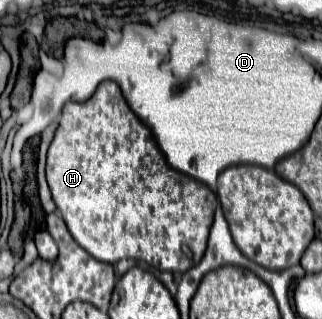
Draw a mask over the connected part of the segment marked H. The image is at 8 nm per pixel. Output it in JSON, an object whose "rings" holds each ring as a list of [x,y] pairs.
{"rings":[[[104,81],[98,85],[96,93],[84,101],[84,103],[66,103],[64,109],[62,109],[62,117],[60,117],[60,123],[58,123],[58,129],[54,133],[54,139],[48,147],[48,159],[46,159],[46,181],[48,181],[48,187],[50,187],[50,193],[52,193],[52,199],[62,215],[62,219],[66,221],[66,227],[68,231],[72,233],[74,241],[86,249],[94,259],[98,261],[104,261],[104,263],[118,263],[120,259],[136,259],[136,261],[144,261],[148,265],[152,265],[154,269],[158,271],[170,271],[170,273],[186,273],[190,267],[194,267],[204,251],[206,251],[206,241],[208,241],[208,231],[210,231],[210,225],[212,225],[212,217],[214,217],[214,211],[216,211],[216,205],[218,205],[218,199],[216,195],[200,181],[184,175],[184,173],[178,173],[174,169],[168,167],[162,151],[158,149],[150,129],[140,121],[136,119],[136,115],[130,111],[130,107],[126,105],[122,93],[120,93],[120,87],[114,83],[114,81]]]}

